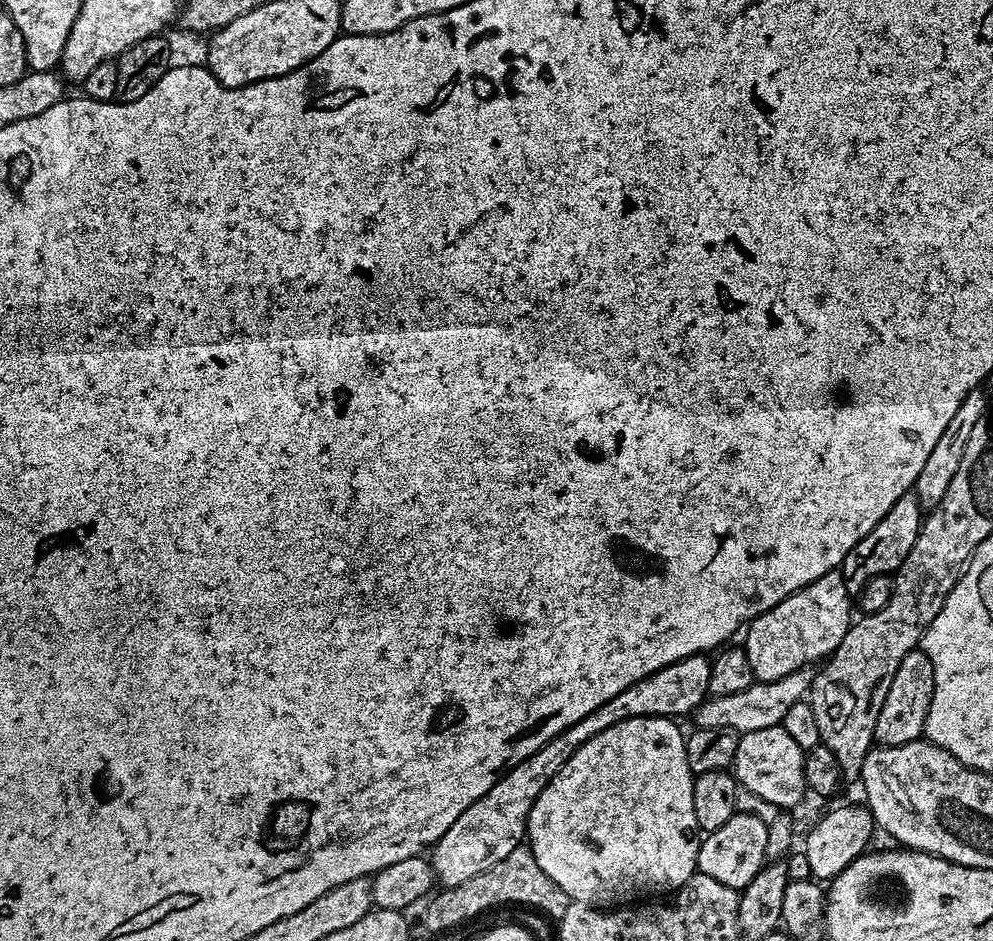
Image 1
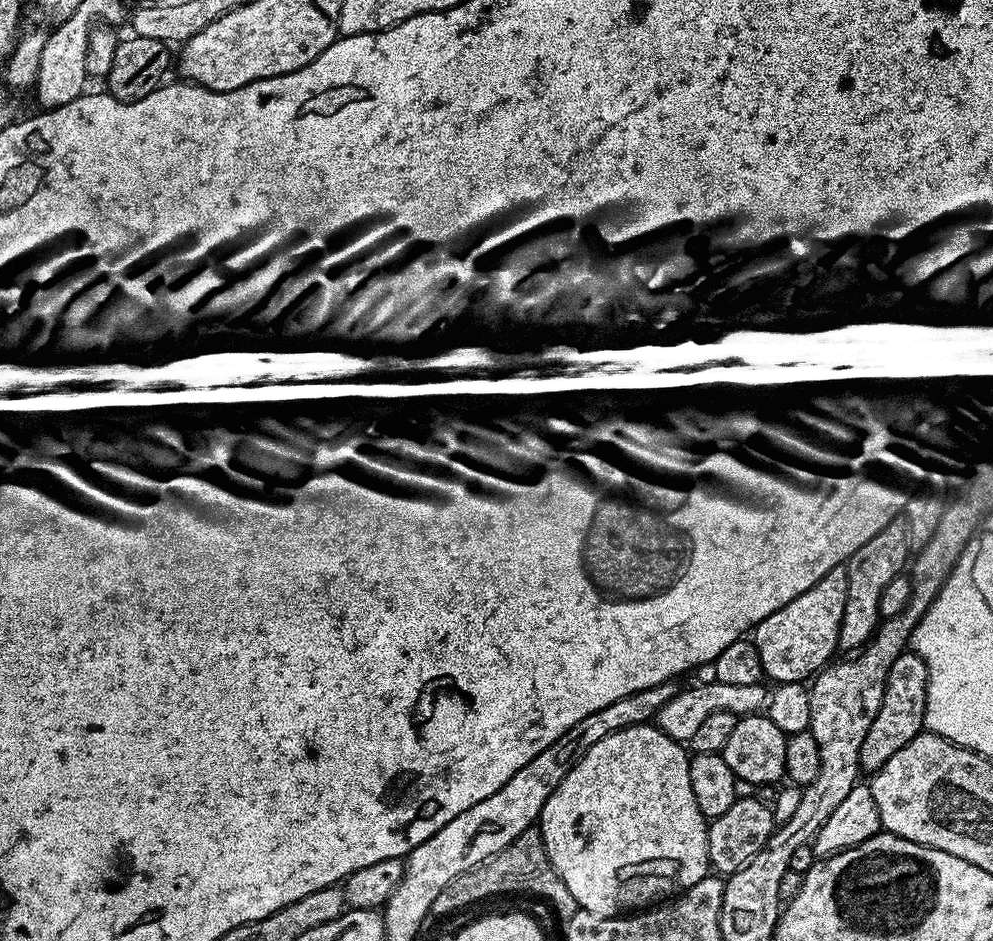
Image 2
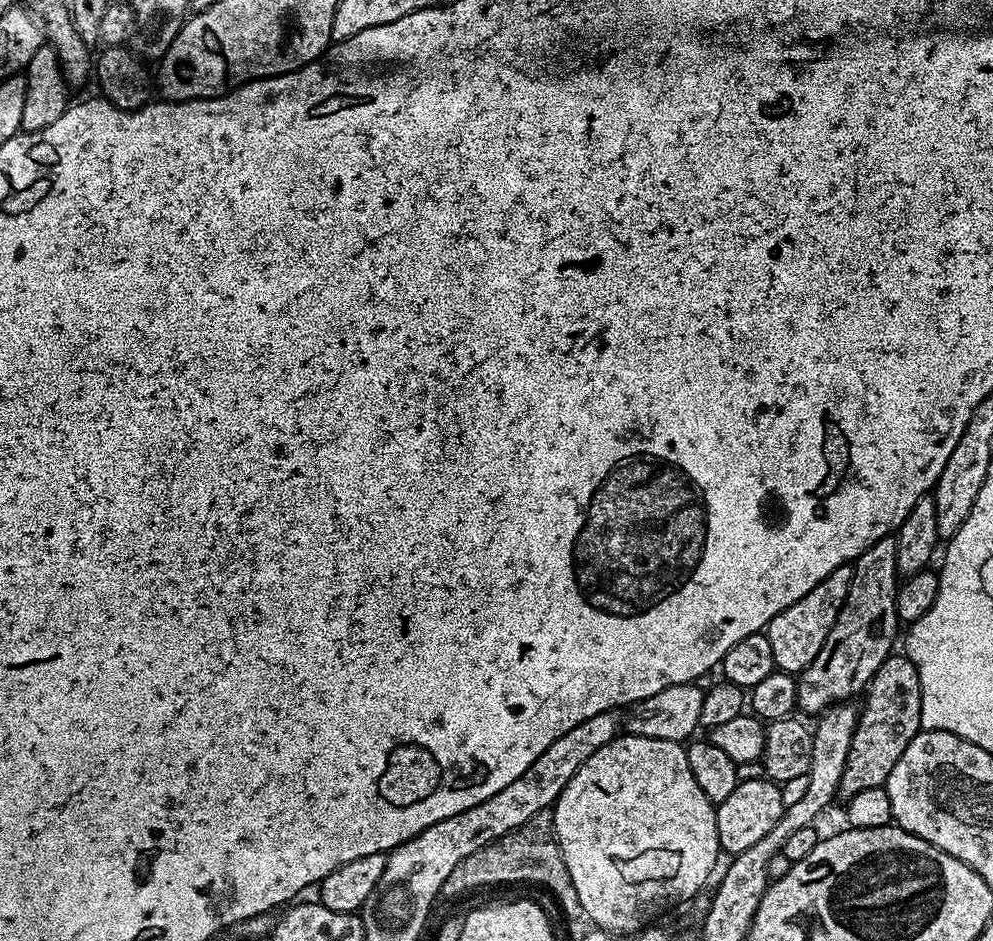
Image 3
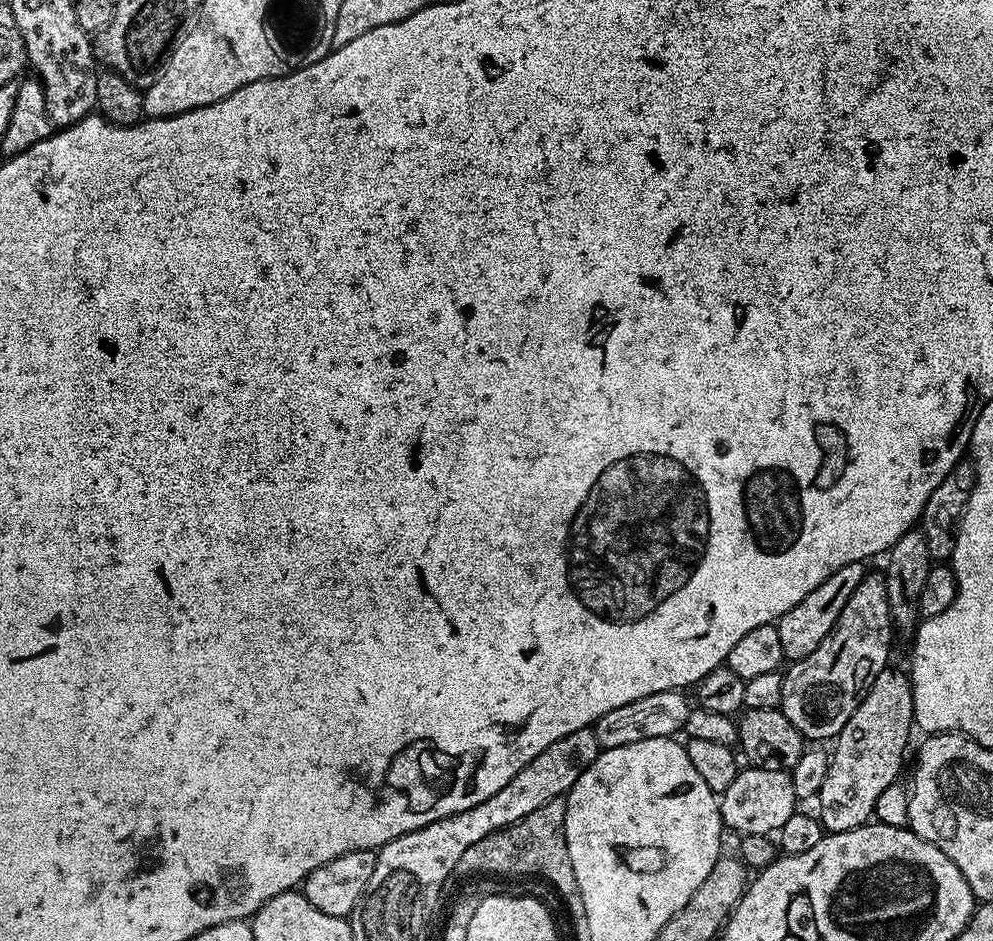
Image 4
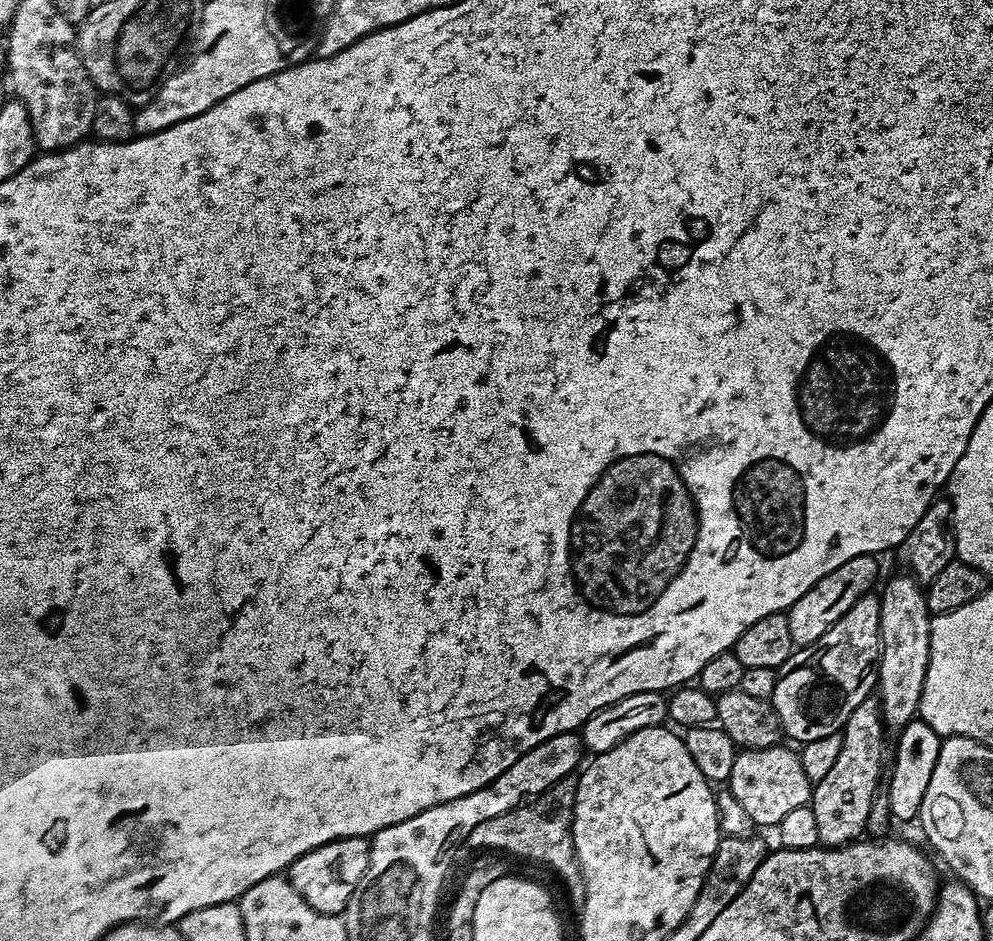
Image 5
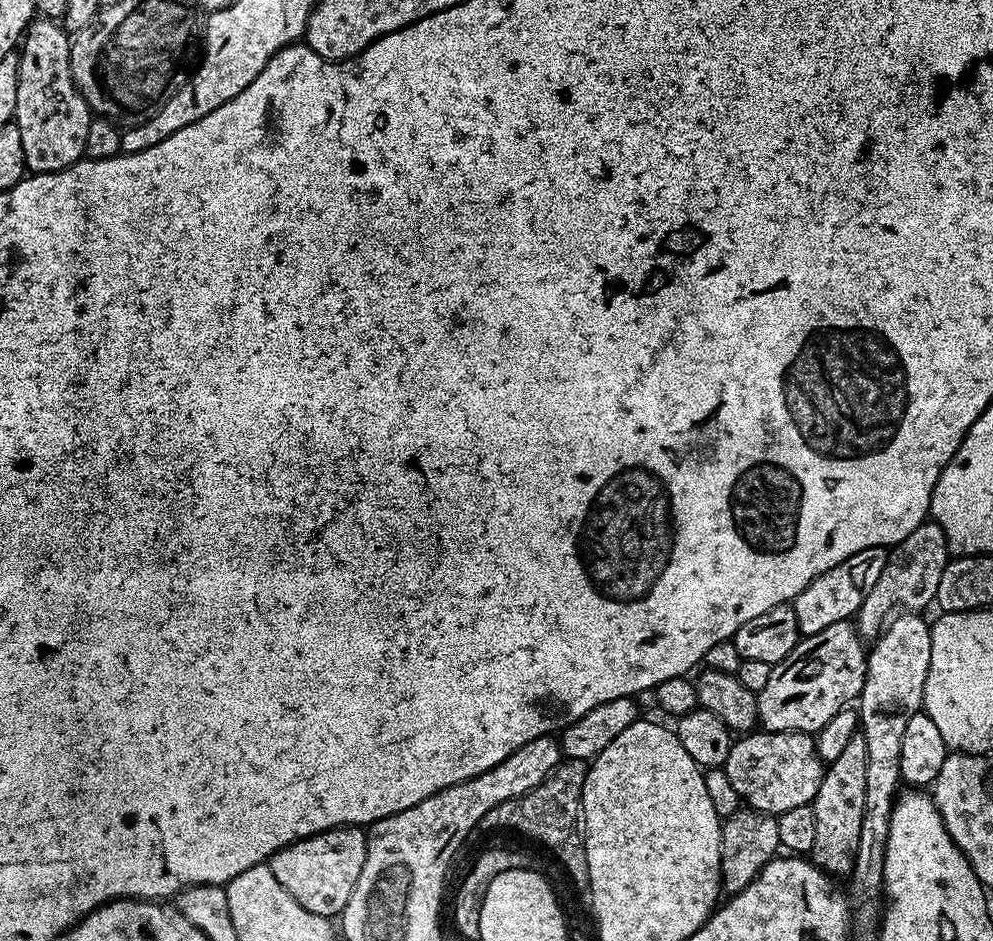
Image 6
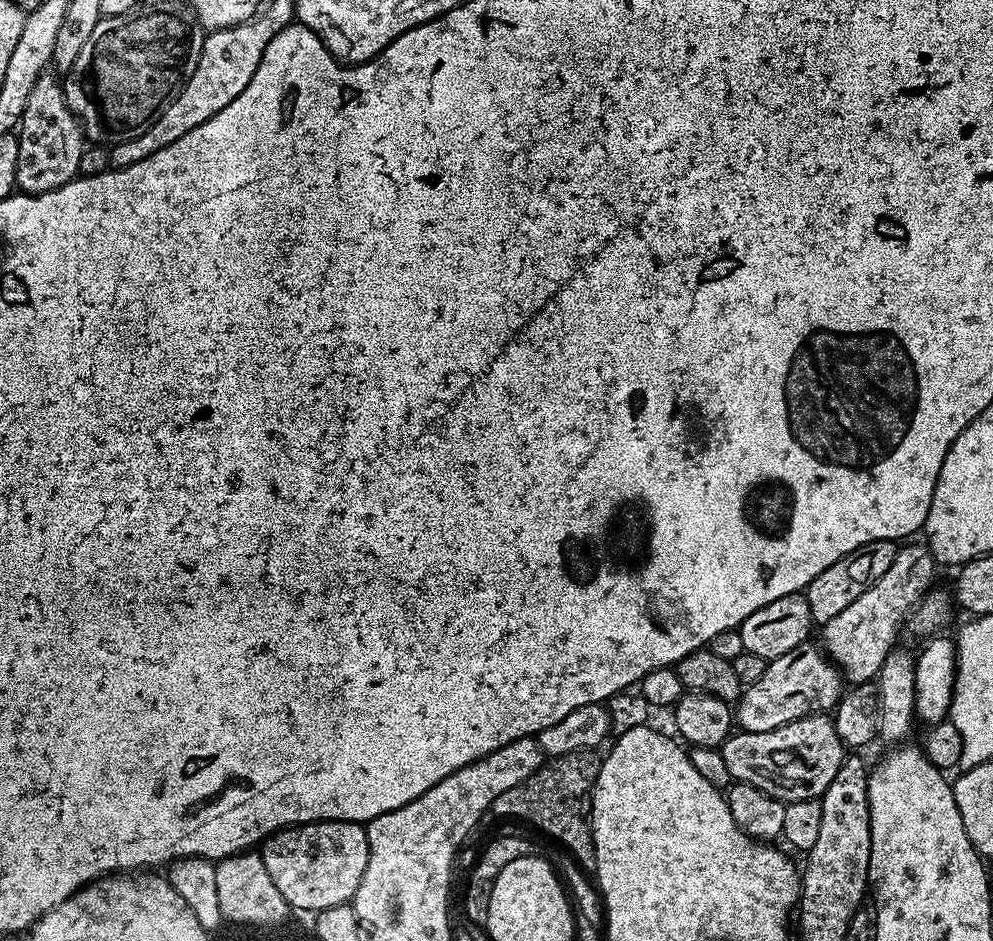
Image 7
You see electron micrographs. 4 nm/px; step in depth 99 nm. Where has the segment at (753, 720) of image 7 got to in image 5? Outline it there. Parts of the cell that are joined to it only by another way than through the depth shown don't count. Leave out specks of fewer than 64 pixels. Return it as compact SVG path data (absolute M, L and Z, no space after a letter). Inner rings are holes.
M879 595L863 596L838 622L818 638L808 648L796 648L791 658L784 663L782 671L776 677L774 694L770 701L772 709L778 714L780 726L785 737L800 740L806 745L814 739L825 738L826 734L840 732L844 723L862 706L864 700L873 695L878 684L878 669L880 666L880 598Z

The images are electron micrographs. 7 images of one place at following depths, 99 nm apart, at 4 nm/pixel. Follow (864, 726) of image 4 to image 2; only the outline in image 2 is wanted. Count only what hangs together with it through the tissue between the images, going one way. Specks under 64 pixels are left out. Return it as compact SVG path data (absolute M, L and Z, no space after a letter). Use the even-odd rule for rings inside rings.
M905 650L900 653L888 671L888 681L884 683L884 697L882 706L870 722L870 730L866 730L866 738L862 741L862 750L860 751L860 767L865 773L875 774L879 768L884 768L906 742L910 742L924 728L924 711L926 710L926 694L928 693L928 675L926 674L926 662L916 652Z

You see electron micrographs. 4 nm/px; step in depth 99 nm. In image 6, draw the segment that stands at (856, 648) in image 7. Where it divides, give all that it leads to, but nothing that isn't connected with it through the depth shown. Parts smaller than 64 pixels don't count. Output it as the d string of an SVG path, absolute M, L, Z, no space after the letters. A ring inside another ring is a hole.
M934 522L919 524L909 536L902 538L902 542L889 551L886 566L878 582L874 582L874 590L866 594L862 606L856 612L854 623L861 637L879 636L897 610L923 613L923 608L935 601L938 581L941 580L942 570L946 570L949 559L950 549L946 542L946 534L942 526Z

